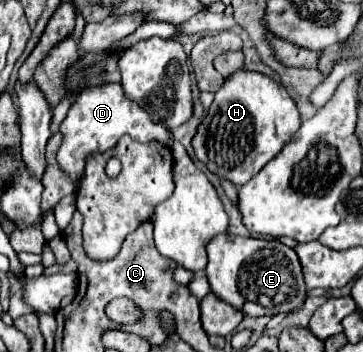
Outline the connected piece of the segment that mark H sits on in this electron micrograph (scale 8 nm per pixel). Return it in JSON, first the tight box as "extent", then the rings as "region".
{"extent":[191,70,299,186],"region":[[[241,70],[227,78],[215,92],[215,100],[203,122],[197,126],[191,146],[209,172],[233,182],[235,186],[243,186],[283,150],[299,126],[299,110],[283,84],[265,74]]]}

